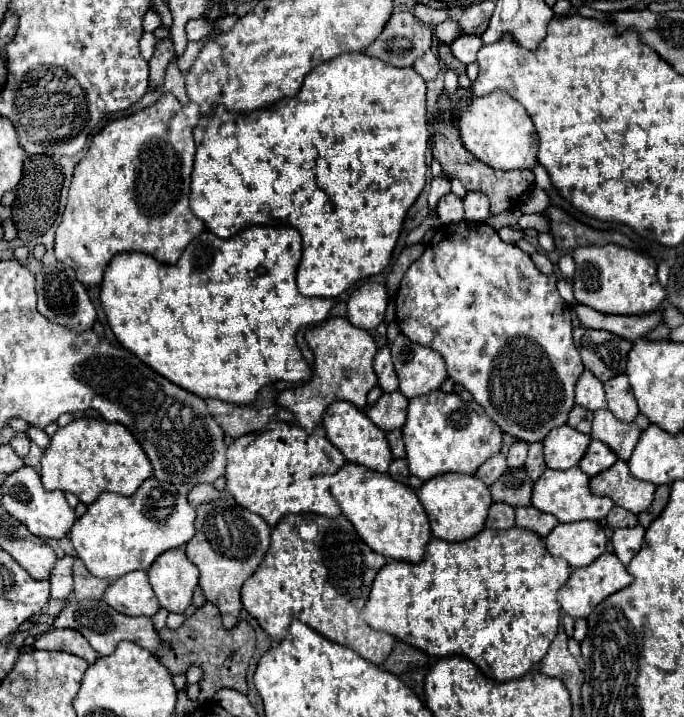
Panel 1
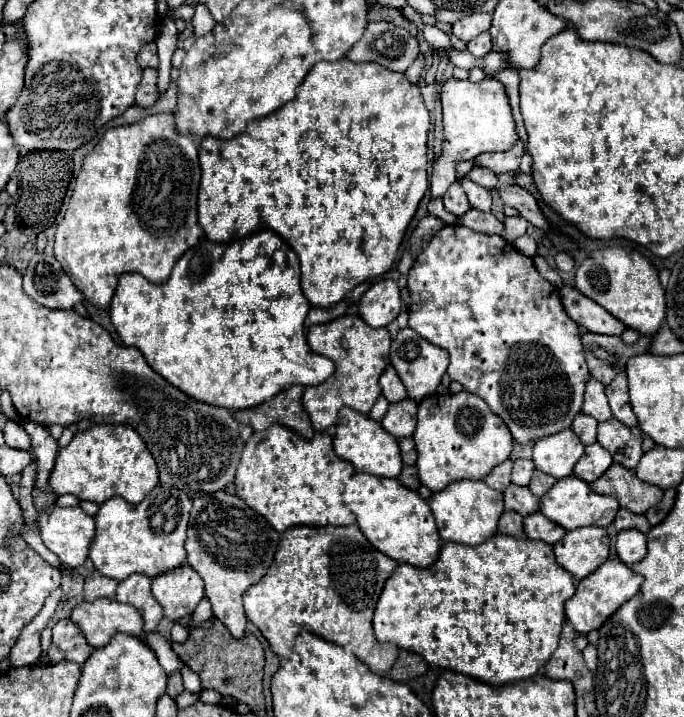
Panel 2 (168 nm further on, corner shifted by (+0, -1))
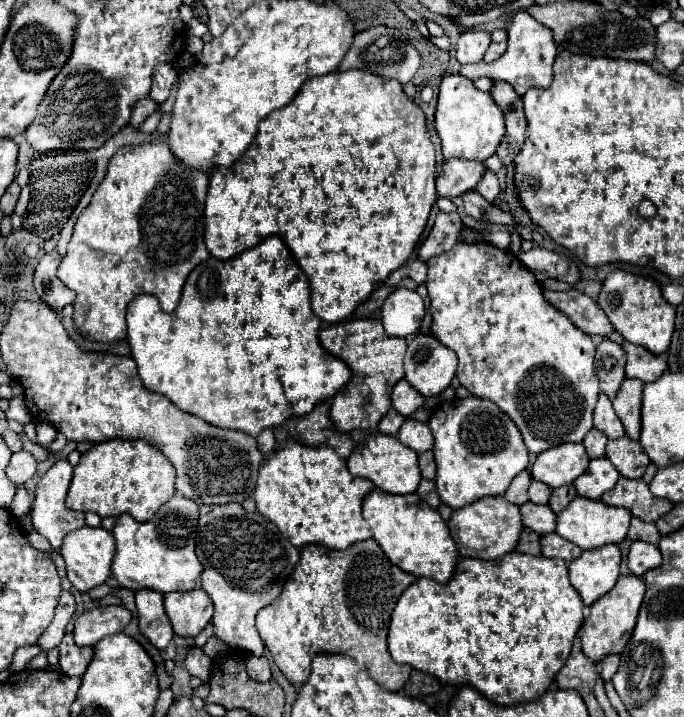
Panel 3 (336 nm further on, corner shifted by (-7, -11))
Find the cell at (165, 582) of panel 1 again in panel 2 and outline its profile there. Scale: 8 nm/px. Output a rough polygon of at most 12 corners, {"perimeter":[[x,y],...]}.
{"perimeter":[[190,564],[152,578],[164,616],[176,622],[202,600],[204,580]]}

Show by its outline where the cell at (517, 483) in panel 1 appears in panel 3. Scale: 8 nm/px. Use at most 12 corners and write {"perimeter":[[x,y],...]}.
{"perimeter":[[545,504],[521,506],[523,524],[539,534],[555,532],[557,516]]}

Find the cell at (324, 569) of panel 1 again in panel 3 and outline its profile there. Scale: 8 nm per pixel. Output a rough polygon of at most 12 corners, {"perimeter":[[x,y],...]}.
{"perimeter":[[373,538],[301,548],[259,636],[287,654],[351,656],[389,692],[411,674],[387,650],[417,578]]}

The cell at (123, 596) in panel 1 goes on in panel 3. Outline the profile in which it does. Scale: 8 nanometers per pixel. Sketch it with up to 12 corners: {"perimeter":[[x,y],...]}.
{"perimeter":[[135,592],[141,632],[159,650],[173,628],[163,594]]}

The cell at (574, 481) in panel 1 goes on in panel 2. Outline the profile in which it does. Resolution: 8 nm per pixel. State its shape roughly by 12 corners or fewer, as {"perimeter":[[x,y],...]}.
{"perimeter":[[574,474],[540,498],[564,530],[612,524],[620,504]]}

